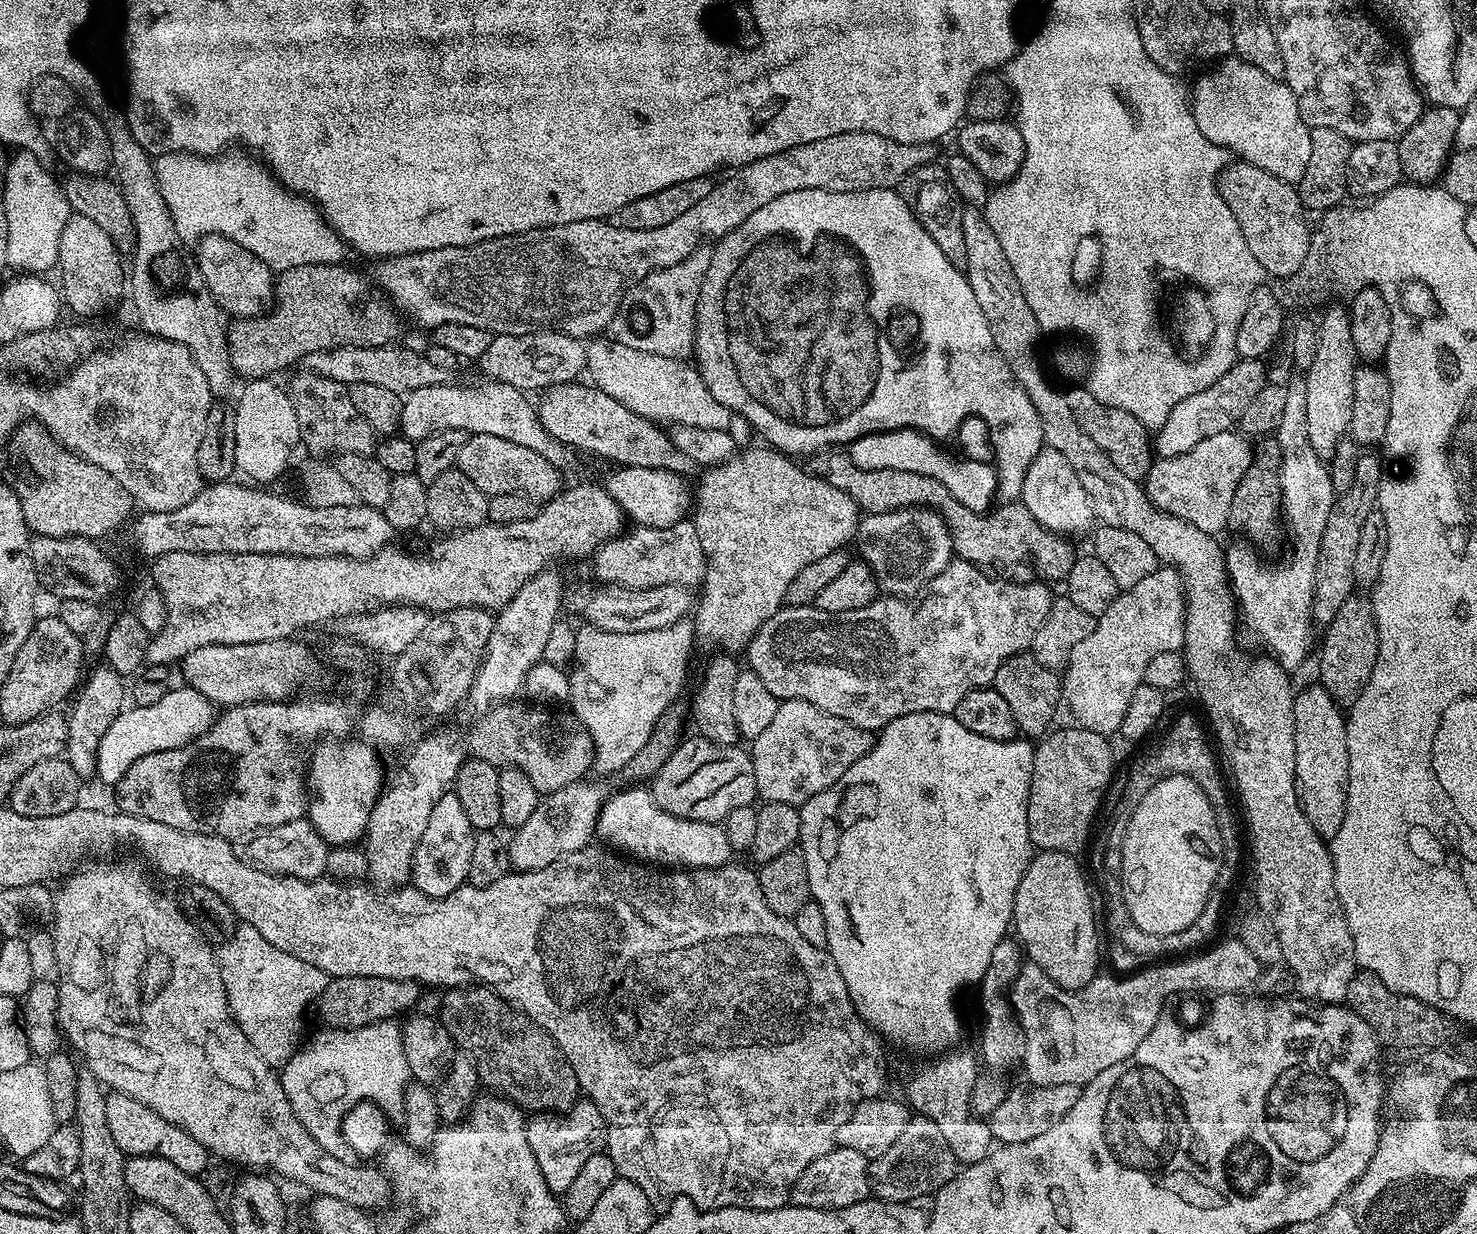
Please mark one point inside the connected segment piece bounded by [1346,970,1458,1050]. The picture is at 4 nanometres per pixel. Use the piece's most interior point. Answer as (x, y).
(1399, 1021)

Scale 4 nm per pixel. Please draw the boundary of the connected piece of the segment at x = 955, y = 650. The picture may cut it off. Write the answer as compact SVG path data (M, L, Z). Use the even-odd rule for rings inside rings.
M956 558L940 574L929 580L915 598L897 598L885 595L883 598L872 600L858 610L842 610L841 612L827 612L818 606L782 607L770 619L762 622L760 629L749 641L746 649L747 667L754 674L758 674L758 678L762 678L766 690L770 690L770 694L774 694L777 700L810 702L814 706L818 706L818 710L822 710L826 714L834 714L834 718L842 718L846 722L864 728L873 734L879 733L881 728L894 722L894 718L902 718L906 714L918 714L919 712L955 713L958 702L962 702L962 698L966 698L966 694L970 694L970 690L986 688L991 685L994 674L998 674L998 666L1002 666L1002 662L1006 662L1006 658L1031 649L1036 625L1043 622L1044 615L1048 613L1054 599L1054 593L1047 588L1047 586L1049 587L1047 583L1044 583L1045 585L1007 584L1004 580L991 580L990 577L983 576L980 572L983 571L977 565Z

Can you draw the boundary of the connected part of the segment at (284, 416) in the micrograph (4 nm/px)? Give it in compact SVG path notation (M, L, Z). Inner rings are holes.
M252 378L238 392L240 401L234 404L234 458L239 475L249 476L249 481L268 486L284 472L292 447L297 447L300 431L298 418L294 418L294 406L287 391L268 378Z

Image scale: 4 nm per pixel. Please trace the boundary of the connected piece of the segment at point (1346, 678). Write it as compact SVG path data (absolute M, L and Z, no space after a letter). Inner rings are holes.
M1359 594L1349 596L1346 602L1342 602L1342 608L1338 610L1338 614L1323 629L1324 641L1319 641L1318 652L1320 648L1320 676L1319 683L1330 694L1330 698L1334 698L1334 702L1341 706L1350 706L1354 702L1358 702L1358 694L1362 694L1362 690L1366 686L1366 682L1370 682L1370 674L1374 674L1374 662L1378 658L1378 630L1376 629L1376 619L1372 613L1372 601L1365 598L1364 600Z

